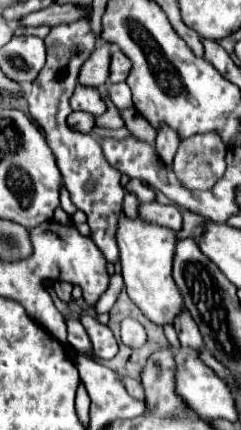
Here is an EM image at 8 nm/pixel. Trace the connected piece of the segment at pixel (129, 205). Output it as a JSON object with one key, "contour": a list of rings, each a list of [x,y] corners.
{"contour":[[[126,192],[123,199],[122,211],[128,218],[135,218],[138,215],[139,204],[140,202],[136,198],[136,196],[134,196],[134,194]]]}

